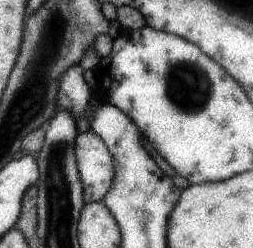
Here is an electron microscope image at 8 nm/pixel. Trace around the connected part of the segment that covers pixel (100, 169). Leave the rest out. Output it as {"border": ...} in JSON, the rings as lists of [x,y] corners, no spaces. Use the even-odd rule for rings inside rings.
{"border":[[[87,129],[74,137],[74,161],[84,203],[102,201],[110,189],[114,166],[102,139]]]}

